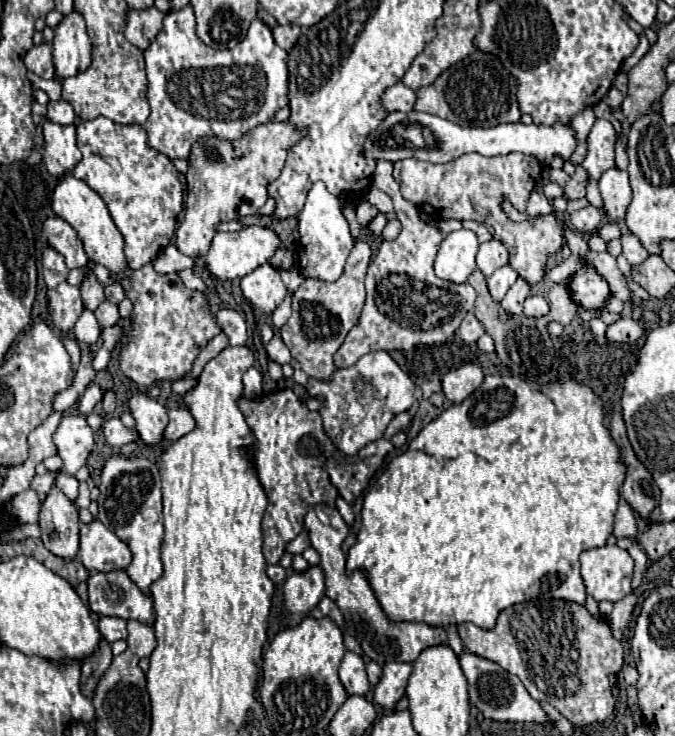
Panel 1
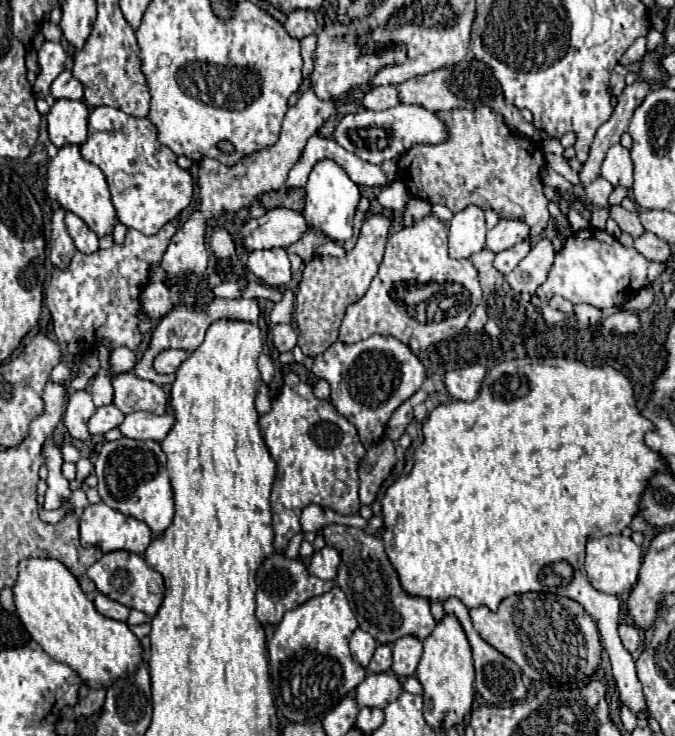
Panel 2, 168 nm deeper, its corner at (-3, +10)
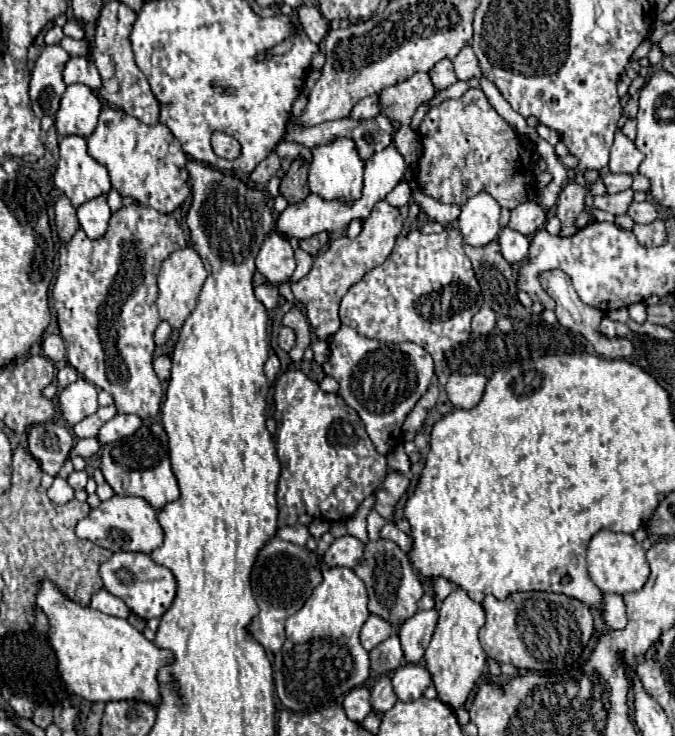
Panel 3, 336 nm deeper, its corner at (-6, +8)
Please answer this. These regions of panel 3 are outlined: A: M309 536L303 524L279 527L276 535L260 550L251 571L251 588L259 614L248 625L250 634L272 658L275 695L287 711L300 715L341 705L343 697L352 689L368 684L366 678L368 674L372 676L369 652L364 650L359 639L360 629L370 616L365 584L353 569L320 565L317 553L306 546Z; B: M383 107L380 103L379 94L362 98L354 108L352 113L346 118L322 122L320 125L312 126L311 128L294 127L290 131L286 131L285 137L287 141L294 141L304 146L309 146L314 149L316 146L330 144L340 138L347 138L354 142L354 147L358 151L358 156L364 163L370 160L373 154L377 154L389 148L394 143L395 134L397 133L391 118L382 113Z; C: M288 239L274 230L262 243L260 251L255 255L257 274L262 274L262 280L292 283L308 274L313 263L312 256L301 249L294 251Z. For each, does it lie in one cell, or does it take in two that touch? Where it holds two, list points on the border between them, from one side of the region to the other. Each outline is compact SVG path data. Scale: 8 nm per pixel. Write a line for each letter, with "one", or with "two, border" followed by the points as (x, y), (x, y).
A: two, border (320, 565), (322, 581), (301, 607), (284, 622), (284, 639), (272, 656)
B: two, border (381, 113), (367, 119), (355, 119), (349, 116)
C: two, border (295, 251), (294, 259), (296, 265), (289, 277), (290, 281)

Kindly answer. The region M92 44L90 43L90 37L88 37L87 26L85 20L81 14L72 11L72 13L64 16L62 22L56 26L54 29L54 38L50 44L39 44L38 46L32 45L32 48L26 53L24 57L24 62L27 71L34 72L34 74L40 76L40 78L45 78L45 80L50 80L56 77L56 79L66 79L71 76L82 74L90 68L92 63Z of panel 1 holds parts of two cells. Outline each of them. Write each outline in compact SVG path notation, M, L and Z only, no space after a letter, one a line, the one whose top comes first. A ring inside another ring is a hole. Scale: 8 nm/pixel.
M72 11L54 29L52 55L56 79L82 74L92 63L92 44L81 14Z
M43 43L38 46L32 45L32 48L26 53L24 62L27 71L50 80L55 77L55 68L52 55L52 45Z

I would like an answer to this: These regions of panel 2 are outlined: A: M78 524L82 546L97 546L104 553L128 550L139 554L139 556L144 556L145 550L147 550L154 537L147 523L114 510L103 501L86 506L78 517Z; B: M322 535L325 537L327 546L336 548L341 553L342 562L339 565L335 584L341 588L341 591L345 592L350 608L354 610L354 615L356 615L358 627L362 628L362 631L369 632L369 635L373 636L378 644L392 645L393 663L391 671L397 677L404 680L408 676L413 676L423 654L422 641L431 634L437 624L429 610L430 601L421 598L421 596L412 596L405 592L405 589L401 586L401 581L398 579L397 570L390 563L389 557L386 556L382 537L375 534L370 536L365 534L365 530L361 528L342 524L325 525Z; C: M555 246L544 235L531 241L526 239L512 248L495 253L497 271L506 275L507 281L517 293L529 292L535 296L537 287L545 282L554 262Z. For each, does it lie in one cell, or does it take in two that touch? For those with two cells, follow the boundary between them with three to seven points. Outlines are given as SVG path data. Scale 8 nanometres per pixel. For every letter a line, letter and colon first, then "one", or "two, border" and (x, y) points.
A: one
B: two, border (421, 641), (415, 635), (407, 634), (402, 635), (392, 645)
C: two, border (532, 242), (526, 254), (513, 269), (505, 274)

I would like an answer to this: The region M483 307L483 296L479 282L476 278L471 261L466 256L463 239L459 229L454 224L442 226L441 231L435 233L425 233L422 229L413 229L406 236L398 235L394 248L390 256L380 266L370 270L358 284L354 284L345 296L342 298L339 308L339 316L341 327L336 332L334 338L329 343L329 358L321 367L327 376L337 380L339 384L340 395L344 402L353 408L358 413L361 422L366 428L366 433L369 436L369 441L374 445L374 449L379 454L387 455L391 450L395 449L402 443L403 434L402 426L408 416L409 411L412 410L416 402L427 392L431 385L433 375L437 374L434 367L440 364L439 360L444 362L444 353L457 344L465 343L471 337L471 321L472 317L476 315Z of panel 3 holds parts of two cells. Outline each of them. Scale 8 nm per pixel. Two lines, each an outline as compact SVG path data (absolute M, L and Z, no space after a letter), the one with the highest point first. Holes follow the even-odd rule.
M454 224L442 226L441 231L425 233L413 229L406 236L398 235L390 256L380 266L370 270L358 284L354 284L342 298L339 308L341 325L349 326L357 334L379 342L410 341L424 348L438 365L444 353L471 337L471 321L483 307L483 296L471 261L466 256L463 239Z
M341 325L329 343L329 358L322 366L324 373L339 384L344 402L358 413L369 441L379 454L387 455L402 443L402 426L416 402L427 392L437 364L432 356L413 342L379 342L357 334Z

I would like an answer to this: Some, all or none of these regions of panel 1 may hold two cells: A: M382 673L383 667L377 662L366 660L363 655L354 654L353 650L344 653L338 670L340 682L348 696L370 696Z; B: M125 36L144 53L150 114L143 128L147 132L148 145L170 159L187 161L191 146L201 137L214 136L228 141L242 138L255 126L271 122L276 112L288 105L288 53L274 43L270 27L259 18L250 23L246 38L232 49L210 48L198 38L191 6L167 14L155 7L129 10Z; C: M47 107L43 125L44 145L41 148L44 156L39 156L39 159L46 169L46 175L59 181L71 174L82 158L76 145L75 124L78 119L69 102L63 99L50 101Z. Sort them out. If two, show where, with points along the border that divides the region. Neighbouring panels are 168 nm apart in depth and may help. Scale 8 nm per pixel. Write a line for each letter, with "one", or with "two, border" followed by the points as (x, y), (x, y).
A: two, border (366, 660), (364, 669), (368, 683), (372, 687)
B: two, border (165, 14), (161, 29), (143, 51)
C: two, border (46, 119), (61, 125), (74, 125)

